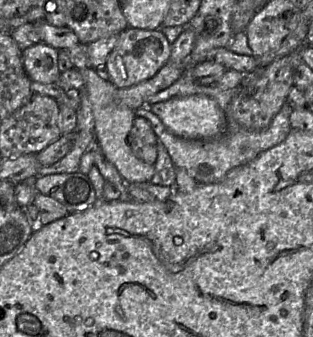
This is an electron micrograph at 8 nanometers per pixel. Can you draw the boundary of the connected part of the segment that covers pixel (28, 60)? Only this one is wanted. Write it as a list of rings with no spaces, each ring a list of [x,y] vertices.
[[[42,42],[34,44],[22,51],[22,64],[31,81],[59,84],[57,49]]]

